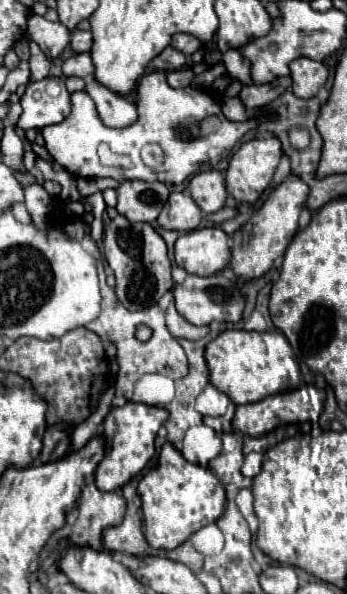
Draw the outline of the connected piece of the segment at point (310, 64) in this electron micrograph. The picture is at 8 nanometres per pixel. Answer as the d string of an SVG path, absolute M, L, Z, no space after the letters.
M299 57L289 67L291 67L291 79L293 79L293 93L301 99L315 97L319 87L325 85L329 77L329 69L321 61L315 61L309 57Z

